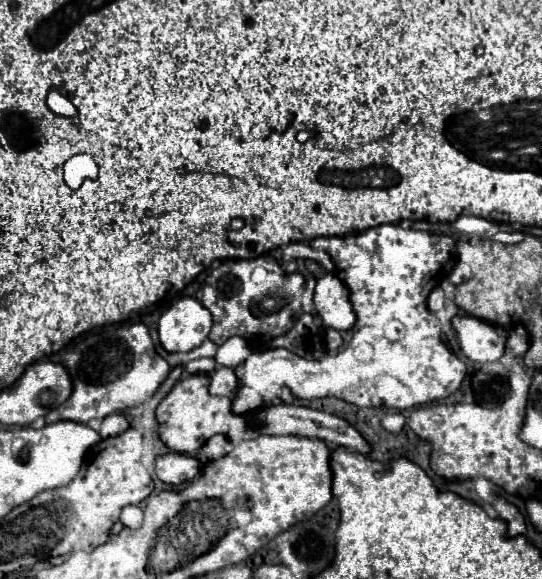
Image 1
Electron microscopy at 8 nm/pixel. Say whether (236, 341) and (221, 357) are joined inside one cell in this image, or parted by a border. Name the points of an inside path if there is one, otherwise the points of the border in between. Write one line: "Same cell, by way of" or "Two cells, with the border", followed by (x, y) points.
Same cell, by way of (230, 350)

